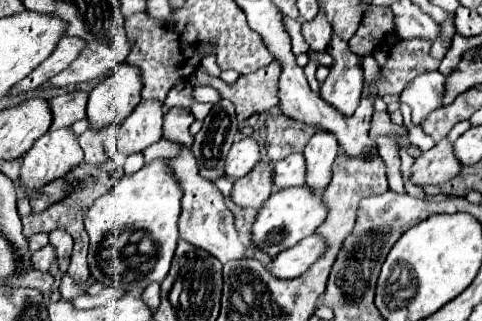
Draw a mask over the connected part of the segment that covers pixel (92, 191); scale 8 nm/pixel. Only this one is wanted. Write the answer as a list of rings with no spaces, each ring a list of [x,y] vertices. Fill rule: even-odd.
[[[81,163],[81,167],[75,167],[75,169],[67,175],[67,179],[73,181],[75,185],[77,185],[79,179],[83,179],[83,183],[77,185],[67,199],[63,199],[63,201],[51,205],[51,207],[49,207],[47,211],[43,211],[43,213],[35,213],[35,215],[23,219],[23,235],[25,235],[25,237],[31,237],[31,235],[35,235],[35,233],[49,233],[49,231],[53,231],[53,229],[65,229],[65,231],[73,237],[75,247],[73,247],[71,265],[69,265],[69,271],[67,271],[67,273],[69,273],[69,275],[75,279],[75,283],[79,283],[79,285],[85,285],[87,279],[89,279],[89,275],[91,275],[91,273],[89,273],[89,267],[87,267],[89,237],[85,235],[85,229],[83,229],[83,223],[81,223],[81,215],[93,205],[93,201],[95,201],[97,197],[101,197],[103,193],[107,193],[107,191],[117,183],[119,177],[121,177],[121,171],[109,171],[109,169],[105,169],[105,167],[93,167],[93,165]]]

